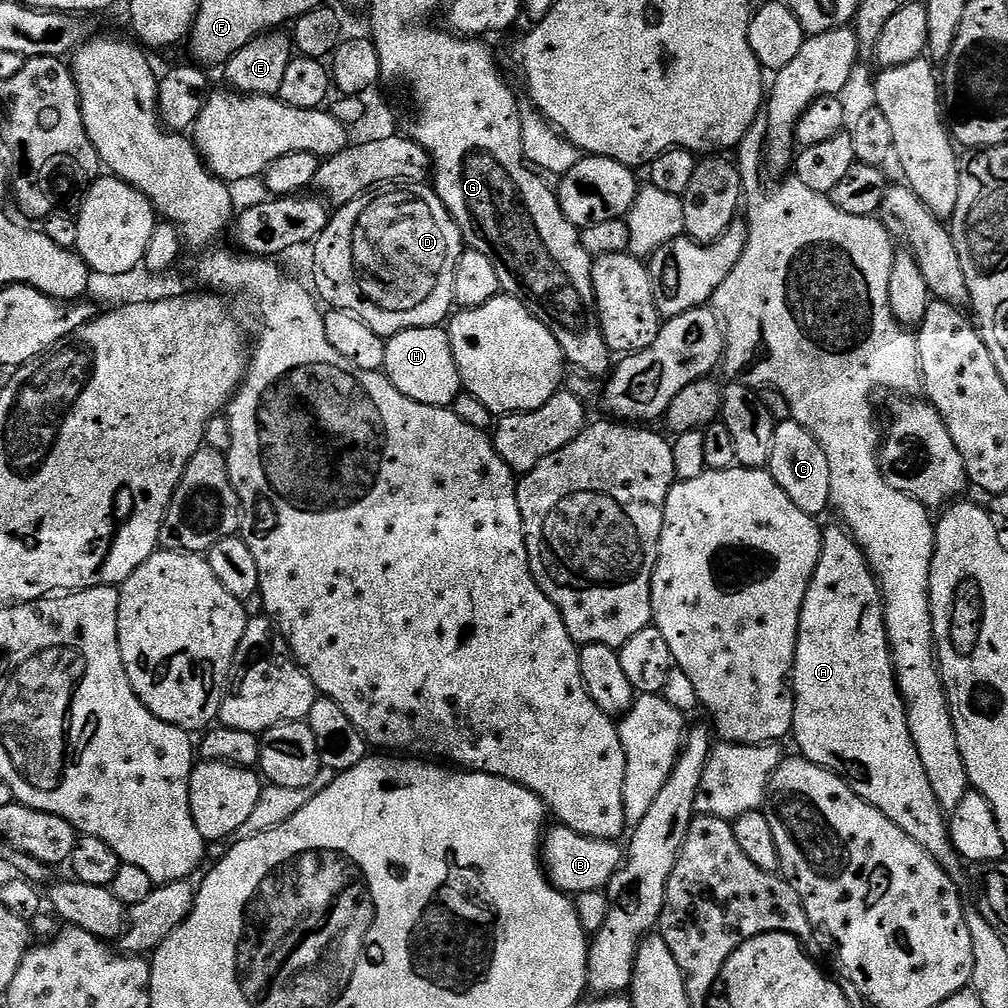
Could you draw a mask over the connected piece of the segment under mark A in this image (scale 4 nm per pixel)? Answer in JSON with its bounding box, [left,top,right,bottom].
[790,526,966,882]

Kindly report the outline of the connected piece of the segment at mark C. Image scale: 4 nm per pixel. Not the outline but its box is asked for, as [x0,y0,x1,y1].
[767,418,832,518]

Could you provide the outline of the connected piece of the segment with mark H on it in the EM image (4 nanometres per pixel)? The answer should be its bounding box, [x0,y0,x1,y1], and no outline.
[383,326,462,408]

